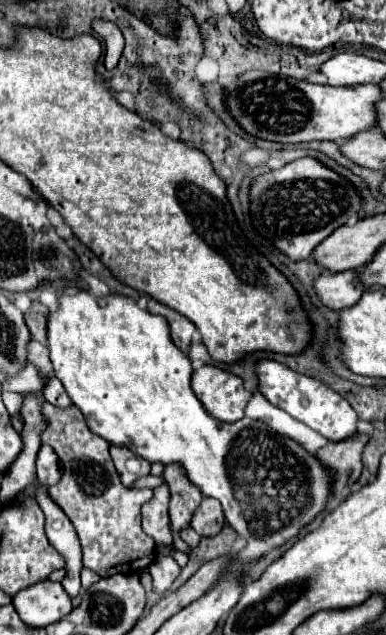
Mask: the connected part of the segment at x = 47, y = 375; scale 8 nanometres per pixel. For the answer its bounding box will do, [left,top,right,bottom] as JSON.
[26,339,54,383]

